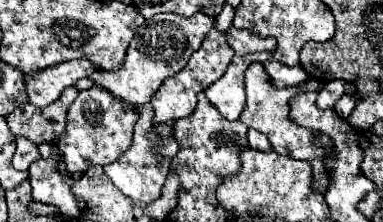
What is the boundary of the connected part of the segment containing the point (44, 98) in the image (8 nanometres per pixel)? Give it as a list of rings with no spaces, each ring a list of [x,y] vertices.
[[[73,59],[35,75],[25,75],[25,91],[29,95],[29,103],[35,107],[47,107],[59,99],[61,91],[69,85],[75,85],[81,77],[89,77],[95,71],[93,63],[87,59]]]

